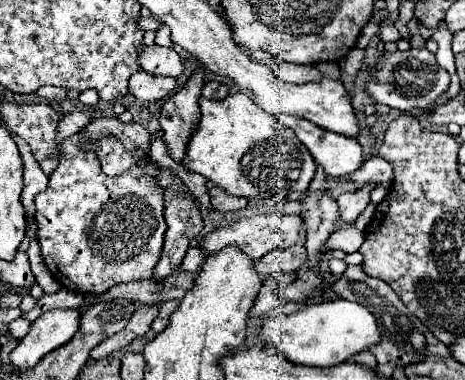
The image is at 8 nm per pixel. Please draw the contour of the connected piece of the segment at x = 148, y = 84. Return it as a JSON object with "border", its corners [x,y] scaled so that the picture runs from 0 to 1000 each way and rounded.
{"border":[[[308,184],[290,189],[290,195],[277,205],[277,242],[282,242],[295,263],[312,263],[312,268],[355,263],[376,232],[381,232],[381,211],[376,211],[376,205],[325,200],[325,195],[308,189]]]}

